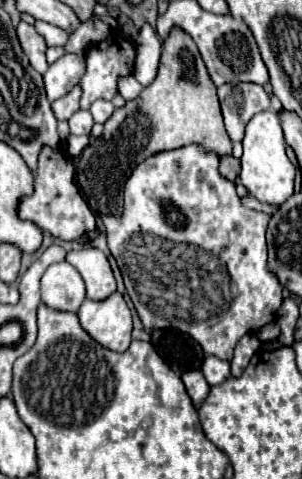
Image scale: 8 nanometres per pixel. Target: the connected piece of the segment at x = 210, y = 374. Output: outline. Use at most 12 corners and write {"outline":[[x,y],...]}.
{"outline":[[205,357],[201,373],[211,385],[221,385],[231,377],[229,363]]}

